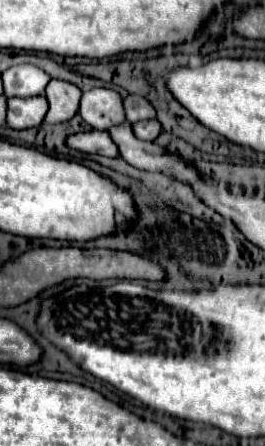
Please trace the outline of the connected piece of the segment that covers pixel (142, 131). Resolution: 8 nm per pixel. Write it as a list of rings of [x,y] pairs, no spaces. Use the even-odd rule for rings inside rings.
[[[145,120],[141,124],[135,124],[135,136],[141,140],[155,140],[161,132],[161,124],[157,120]]]

